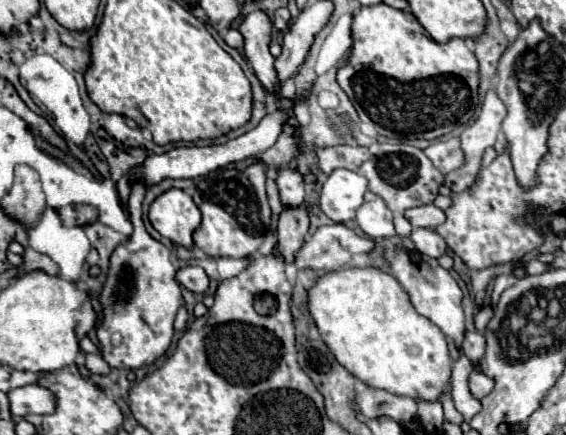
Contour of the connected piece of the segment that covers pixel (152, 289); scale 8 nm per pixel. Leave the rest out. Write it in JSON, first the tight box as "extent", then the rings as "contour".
{"extent":[98,177,184,369],"contour":[[[140,177],[132,183],[132,193],[128,199],[130,219],[134,223],[134,233],[128,243],[114,249],[110,257],[108,281],[100,291],[102,303],[102,323],[98,325],[98,341],[102,345],[102,359],[116,369],[140,369],[154,365],[160,359],[174,337],[174,317],[178,307],[184,303],[180,285],[176,283],[176,269],[170,261],[170,251],[154,241],[142,223],[140,205],[146,187]]]}

